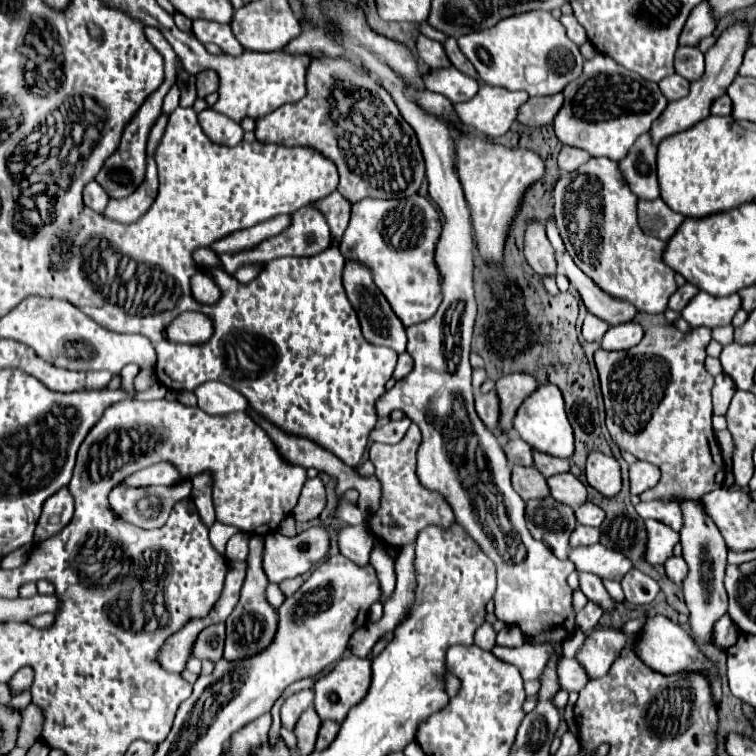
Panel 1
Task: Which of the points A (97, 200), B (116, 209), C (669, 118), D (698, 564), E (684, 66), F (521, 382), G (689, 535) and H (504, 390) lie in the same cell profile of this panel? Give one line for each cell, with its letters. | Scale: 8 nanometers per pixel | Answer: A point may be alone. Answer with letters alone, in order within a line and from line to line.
A
B
C
D G
E
F H

